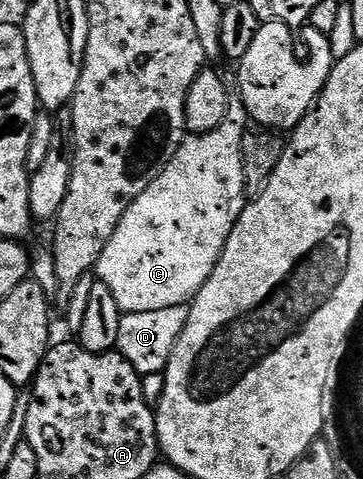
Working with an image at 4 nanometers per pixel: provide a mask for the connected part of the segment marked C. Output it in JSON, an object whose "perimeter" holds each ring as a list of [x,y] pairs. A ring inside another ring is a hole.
{"perimeter":[[[231,95],[224,122],[211,132],[187,135],[174,157],[166,163],[166,169],[150,183],[144,194],[136,197],[132,206],[128,206],[96,265],[97,279],[112,290],[112,298],[116,298],[116,306],[122,313],[144,314],[144,310],[189,305],[204,282],[208,282],[234,224],[248,203],[241,160],[241,142],[247,131],[248,117],[242,97]]]}

